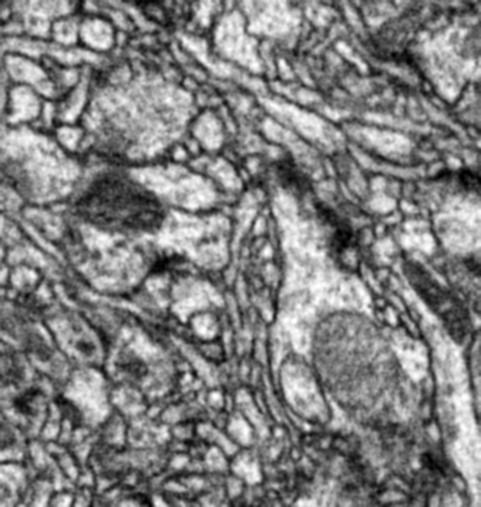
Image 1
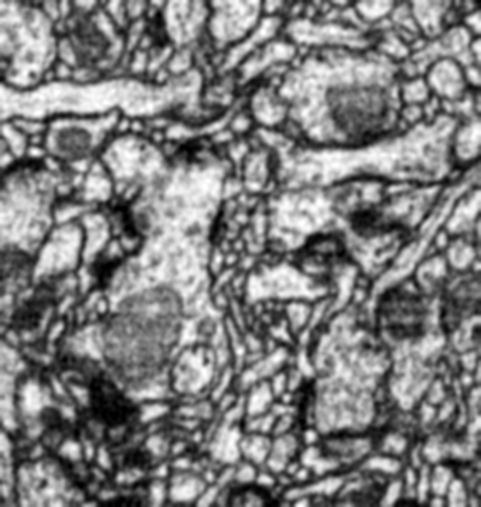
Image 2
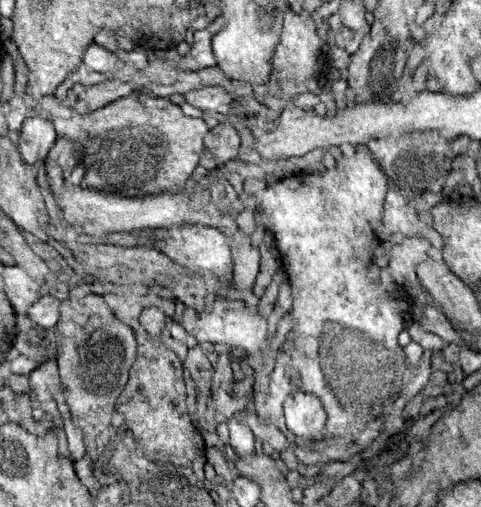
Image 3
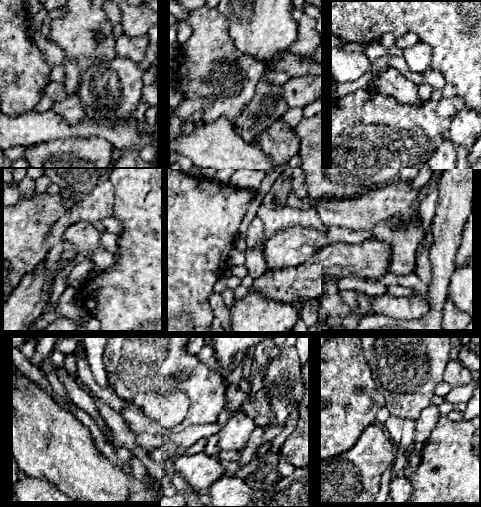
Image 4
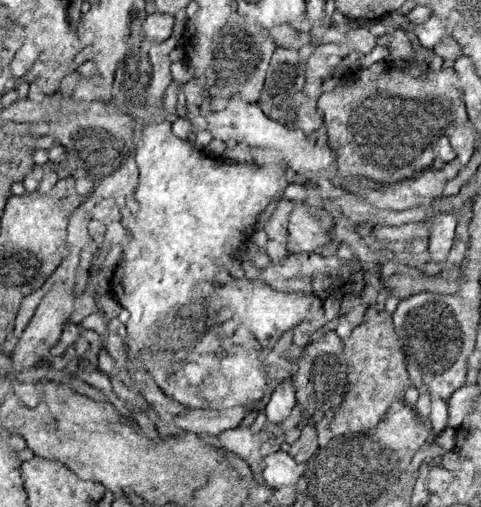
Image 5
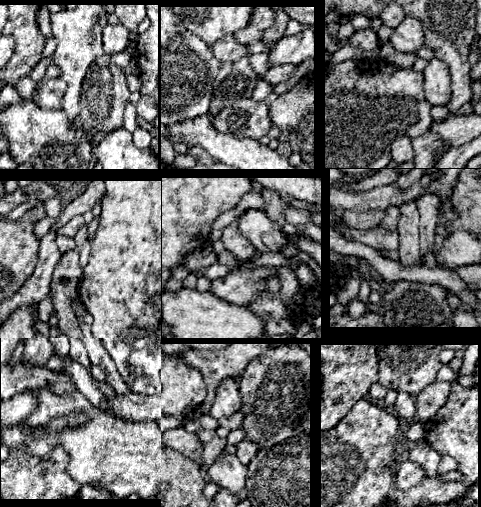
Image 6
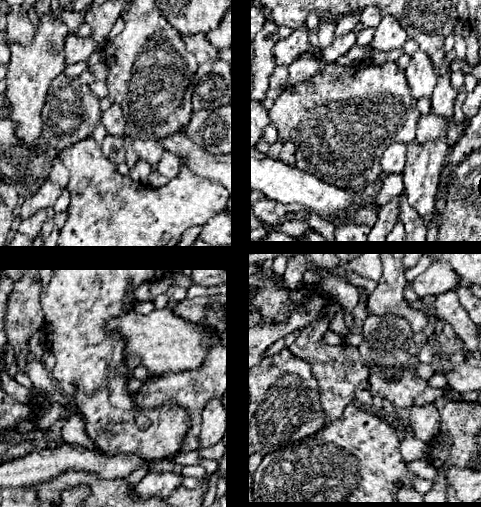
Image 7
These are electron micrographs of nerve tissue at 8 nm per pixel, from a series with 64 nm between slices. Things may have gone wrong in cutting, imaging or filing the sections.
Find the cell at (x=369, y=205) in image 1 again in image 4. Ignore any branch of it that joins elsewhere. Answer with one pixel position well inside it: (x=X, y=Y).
(x=98, y=205)

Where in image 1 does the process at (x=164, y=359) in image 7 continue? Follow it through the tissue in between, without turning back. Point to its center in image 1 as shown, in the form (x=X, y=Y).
(x=189, y=293)

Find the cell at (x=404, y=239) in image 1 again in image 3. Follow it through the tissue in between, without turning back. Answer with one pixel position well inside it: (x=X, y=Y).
(x=453, y=297)

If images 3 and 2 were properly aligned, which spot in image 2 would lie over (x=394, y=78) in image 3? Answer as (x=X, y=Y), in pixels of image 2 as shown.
(x=84, y=62)

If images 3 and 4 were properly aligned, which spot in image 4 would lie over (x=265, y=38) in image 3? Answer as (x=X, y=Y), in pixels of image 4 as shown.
(x=245, y=28)

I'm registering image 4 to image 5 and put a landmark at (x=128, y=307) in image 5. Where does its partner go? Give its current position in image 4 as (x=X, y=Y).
(x=98, y=316)

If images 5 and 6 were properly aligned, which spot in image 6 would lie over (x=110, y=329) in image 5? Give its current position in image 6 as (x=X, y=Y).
(x=78, y=334)

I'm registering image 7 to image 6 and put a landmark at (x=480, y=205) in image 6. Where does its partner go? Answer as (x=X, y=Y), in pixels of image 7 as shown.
(x=467, y=228)

